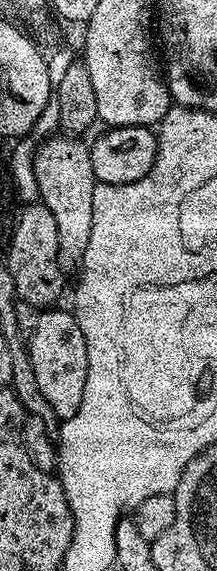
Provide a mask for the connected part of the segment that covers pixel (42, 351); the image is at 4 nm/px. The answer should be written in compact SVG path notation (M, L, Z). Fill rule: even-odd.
M60 306L41 311L38 326L27 337L30 364L33 366L35 381L42 390L43 397L50 402L51 409L60 422L74 418L78 414L78 406L82 406L82 390L86 390L86 338L82 338L82 326L78 326L75 315L71 311L63 312Z

